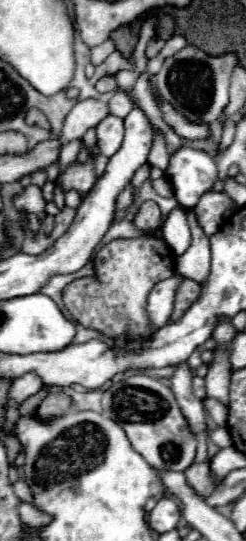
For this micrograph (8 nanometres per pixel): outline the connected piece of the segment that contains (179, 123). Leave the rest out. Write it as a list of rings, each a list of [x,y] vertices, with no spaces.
[[[166,100],[160,102],[160,108],[164,112],[164,120],[184,138],[190,138],[190,140],[202,140],[202,138],[208,138],[210,136],[210,128],[206,124],[192,124],[188,122],[184,116],[180,116]]]

